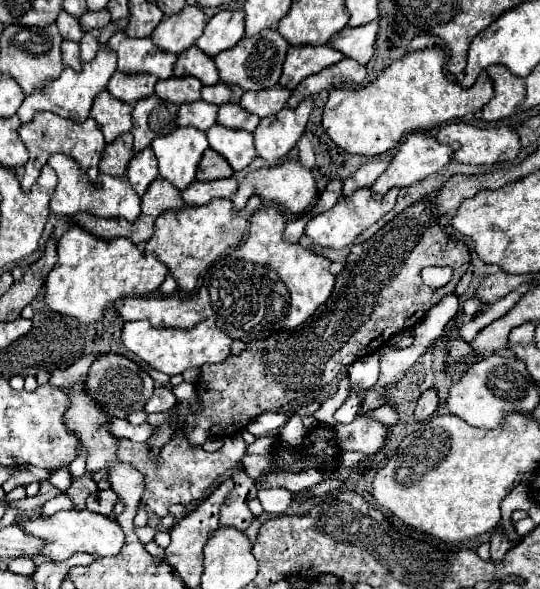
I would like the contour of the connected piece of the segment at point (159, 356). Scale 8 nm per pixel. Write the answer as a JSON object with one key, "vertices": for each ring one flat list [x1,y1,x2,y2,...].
{"vertices":[[213,318,199,322,189,330,179,328,155,328,147,320,125,322,123,326,123,344,127,350,137,354,149,366,165,372,167,376,175,376,185,372,187,368,201,368,203,364,219,364,231,354,233,338,225,334]]}

